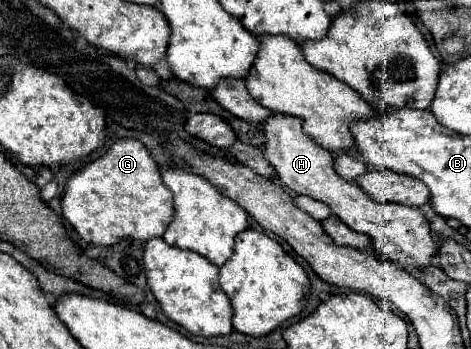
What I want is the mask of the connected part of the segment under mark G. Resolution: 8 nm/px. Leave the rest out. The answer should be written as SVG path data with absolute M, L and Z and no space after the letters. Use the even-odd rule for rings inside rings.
M117 140L105 156L89 162L65 184L61 198L63 218L71 222L77 234L97 246L113 246L121 240L149 240L163 236L173 210L173 194L161 180L161 172L153 156L139 140Z

